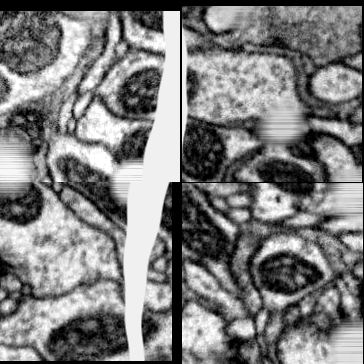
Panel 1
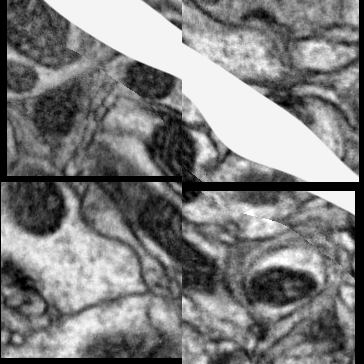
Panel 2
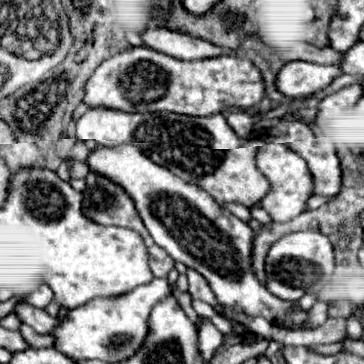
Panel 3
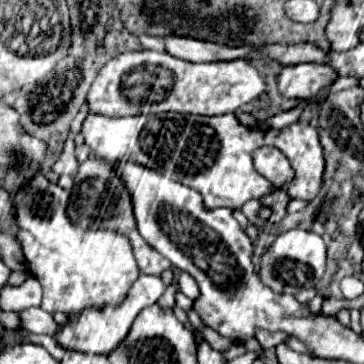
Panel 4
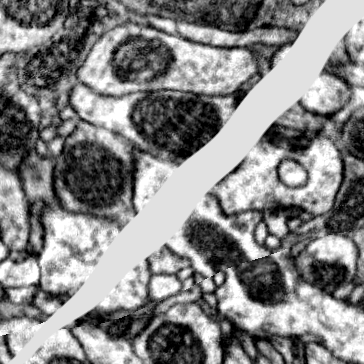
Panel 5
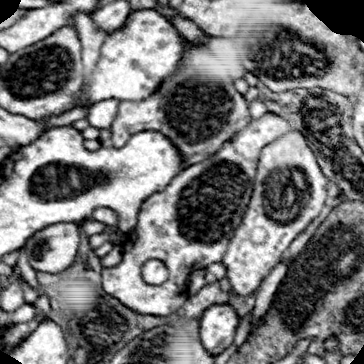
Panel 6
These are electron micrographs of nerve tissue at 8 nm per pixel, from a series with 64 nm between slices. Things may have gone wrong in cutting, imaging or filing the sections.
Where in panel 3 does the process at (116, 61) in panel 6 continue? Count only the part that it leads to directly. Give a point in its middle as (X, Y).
(44, 216)

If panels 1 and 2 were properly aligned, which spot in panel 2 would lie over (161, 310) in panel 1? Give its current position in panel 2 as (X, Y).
(168, 321)

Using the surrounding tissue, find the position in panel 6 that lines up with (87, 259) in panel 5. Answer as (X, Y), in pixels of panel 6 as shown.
(137, 60)

